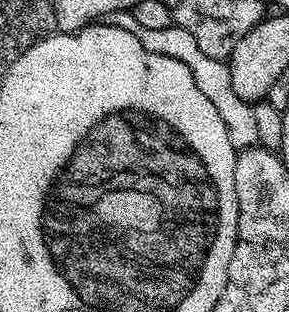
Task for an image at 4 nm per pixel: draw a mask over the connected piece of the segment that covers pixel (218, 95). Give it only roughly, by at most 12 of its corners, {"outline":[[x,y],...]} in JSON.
{"outline":[[185,28],[138,31],[149,52],[181,60],[236,148],[259,145],[252,103],[231,70]]}

